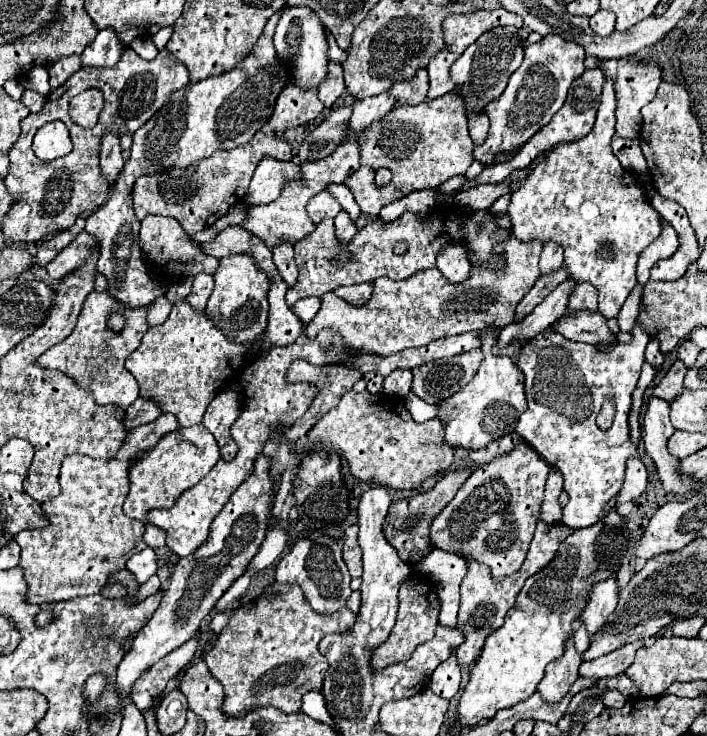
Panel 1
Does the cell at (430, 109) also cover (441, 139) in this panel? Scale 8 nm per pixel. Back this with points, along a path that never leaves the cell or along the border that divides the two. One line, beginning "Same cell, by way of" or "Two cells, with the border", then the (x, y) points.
Same cell, by way of (436, 124)

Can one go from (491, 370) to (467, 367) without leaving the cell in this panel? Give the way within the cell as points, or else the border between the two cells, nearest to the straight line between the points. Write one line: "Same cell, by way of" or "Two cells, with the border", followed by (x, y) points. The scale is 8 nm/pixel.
Two cells, with the border (441, 404), (443, 400), (460, 392), (463, 386), (473, 381), (483, 363), (484, 354), (481, 349)

